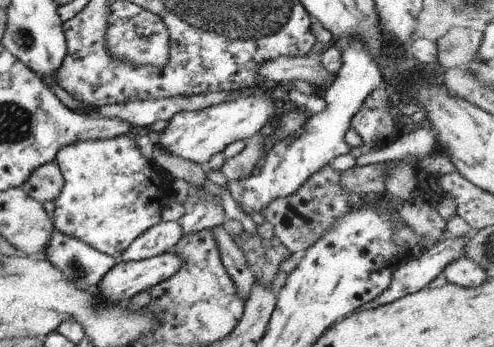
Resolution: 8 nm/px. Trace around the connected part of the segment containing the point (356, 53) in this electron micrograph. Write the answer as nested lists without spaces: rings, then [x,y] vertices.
[[[359,39],[338,44],[341,52],[340,68],[328,88],[318,91],[324,99],[325,109],[308,117],[294,134],[274,143],[265,154],[265,163],[259,174],[250,173],[244,178],[226,181],[226,189],[244,213],[261,214],[261,210],[272,199],[292,194],[313,172],[330,163],[339,154],[346,154],[351,150],[343,140],[344,132],[349,128],[349,120],[382,78],[374,56]]]

